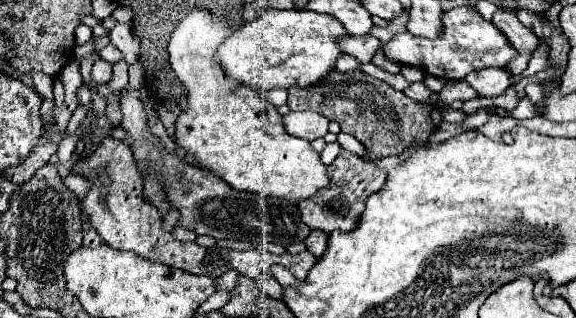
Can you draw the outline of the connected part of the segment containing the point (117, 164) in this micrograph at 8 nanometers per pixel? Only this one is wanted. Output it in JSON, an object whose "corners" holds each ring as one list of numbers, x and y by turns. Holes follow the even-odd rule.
{"corners":[[108,137,104,139,98,149,88,155,86,159,74,163,74,167,70,169,72,175,82,175,90,181,90,189,86,193,86,197,82,199,82,213,86,215,86,219,92,223,92,227,96,227,98,235,114,249,120,251,134,251,136,255,148,259,148,261,158,261,164,263,168,267,176,267,188,273,196,273,196,275,212,275,218,277,230,269,236,269,238,273,250,277,250,279,258,279,264,271,270,271,274,265,282,265,288,267,288,271,292,271,292,275,296,279,304,279,308,275,308,271,314,267,316,259,310,251,298,253,298,255,274,255,268,251,232,251,232,249,204,249,198,243,182,243,176,241,168,231,164,231,162,227,162,217,158,213,158,209,148,203,142,195,142,177,136,169,134,157,130,153,130,147,124,145,122,141],[98,169,104,169,110,175,110,201,104,203,102,207,102,195,100,195,100,177,98,177]]}

